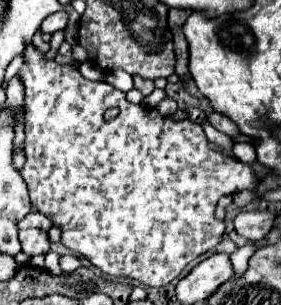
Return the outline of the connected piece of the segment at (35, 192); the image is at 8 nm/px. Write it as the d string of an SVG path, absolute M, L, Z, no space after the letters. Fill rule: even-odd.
M27 43L27 49L23 55L25 55L25 65L19 71L19 77L23 79L23 85L25 85L25 155L27 155L27 163L21 169L21 175L29 187L29 197L31 197L33 207L37 207L37 211L41 211L43 215L51 217L51 221L63 229L61 241L69 249L73 249L81 257L87 257L101 271L105 271L113 277L133 277L145 285L153 285L153 287L171 283L185 269L185 265L189 261L193 261L197 255L213 249L221 241L225 225L223 225L223 221L215 219L215 205L217 205L215 199L219 201L219 197L223 197L227 193L257 189L259 181L253 175L251 167L231 159L229 155L225 155L221 151L209 149L201 123L195 123L189 119L173 121L171 117L161 117L155 109L133 105L125 99L123 91L115 89L113 85L109 85L105 81L87 81L81 77L81 73L77 69L73 71L73 67L57 65L55 61L43 61L43 53L37 51L31 43ZM109 107L117 107L119 115L113 121L103 121L103 113Z

